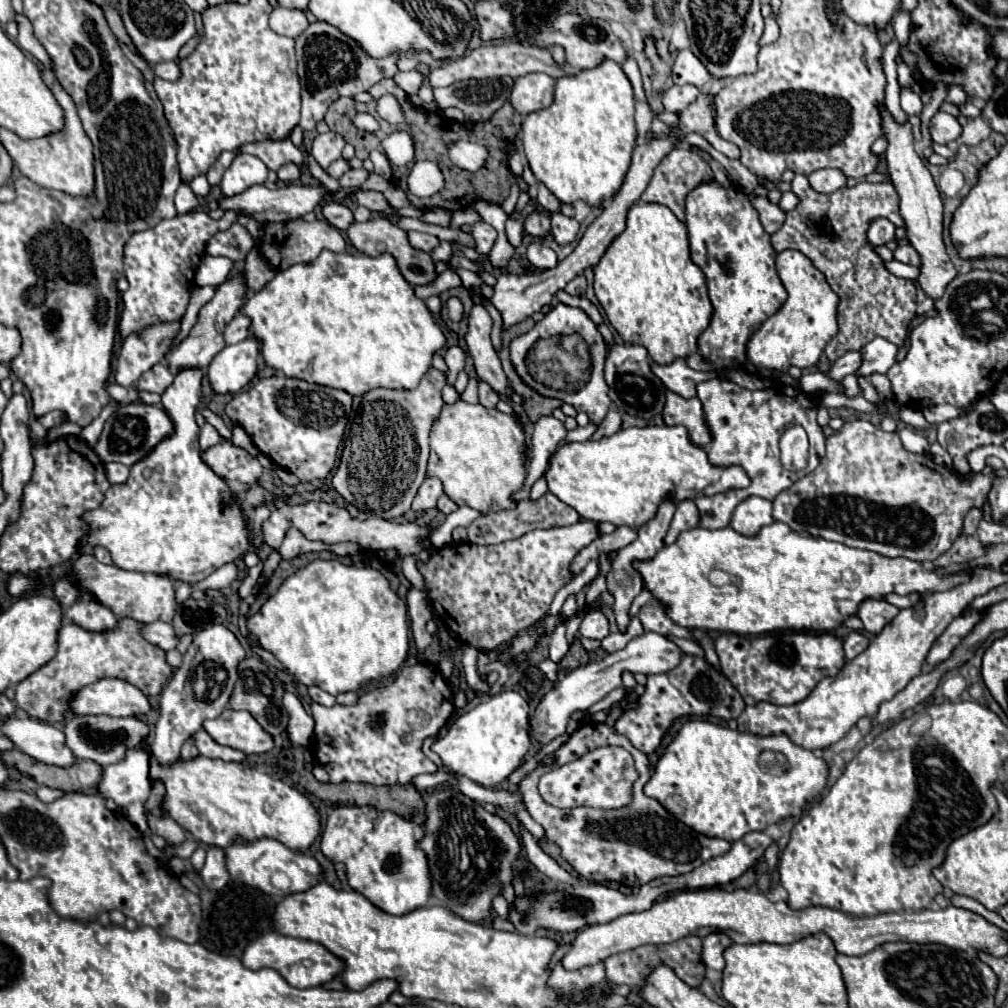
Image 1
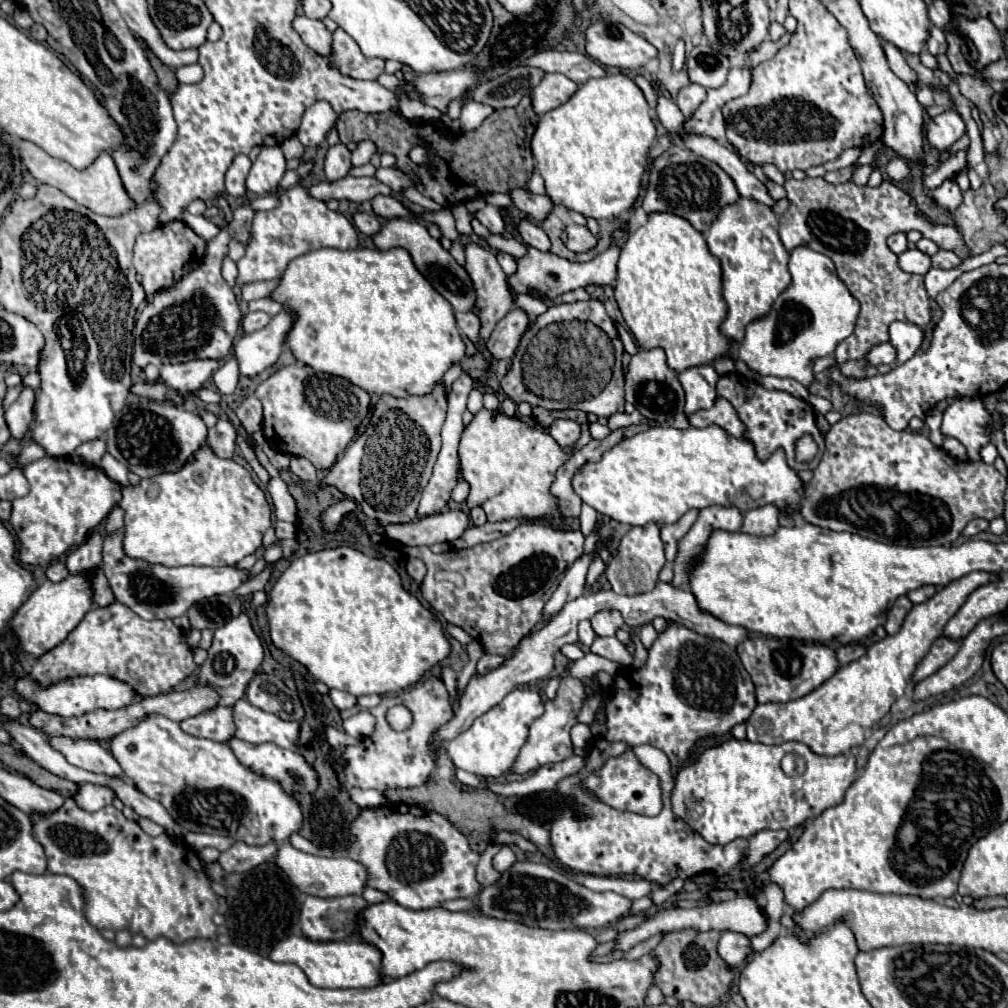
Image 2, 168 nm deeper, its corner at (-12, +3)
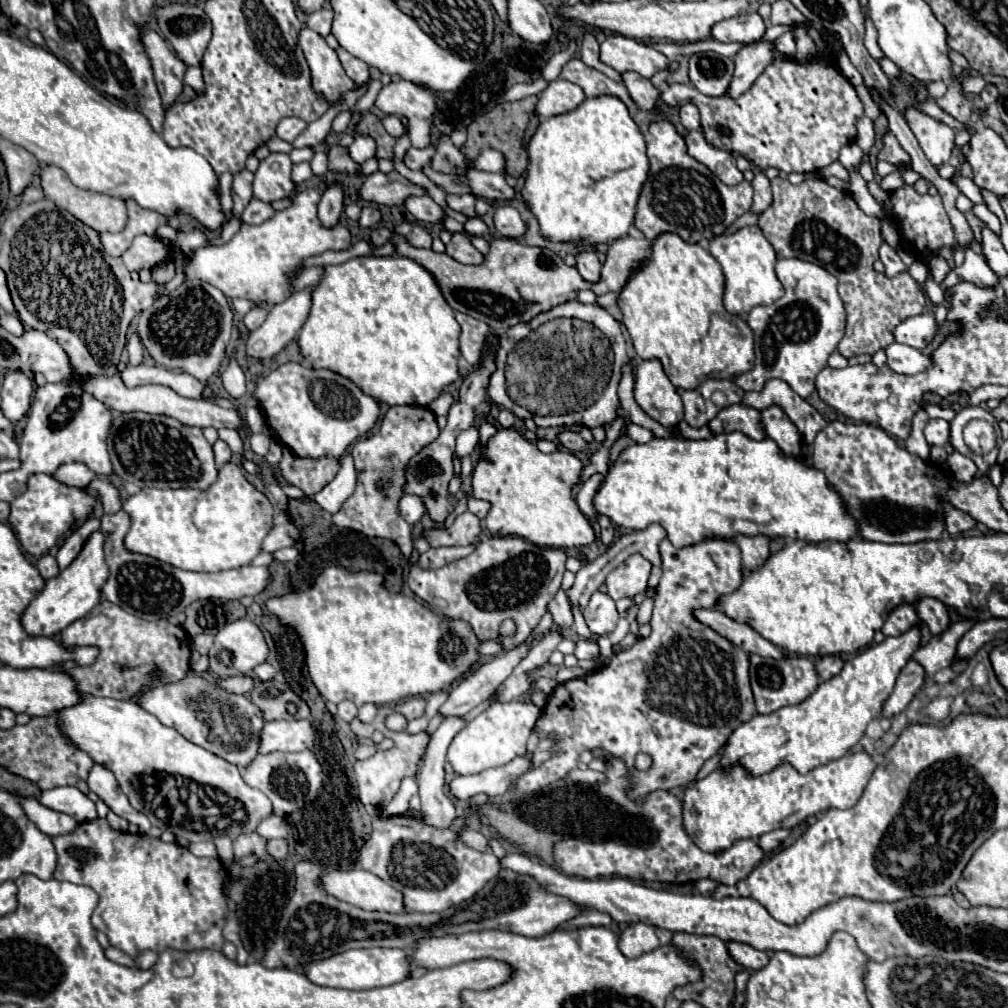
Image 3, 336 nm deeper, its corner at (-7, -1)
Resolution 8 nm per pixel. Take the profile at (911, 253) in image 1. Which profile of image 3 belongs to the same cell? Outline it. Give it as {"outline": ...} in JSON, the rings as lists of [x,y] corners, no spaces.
{"outline":[[[972,248],[966,250],[966,260],[962,266],[956,266],[954,270],[948,272],[948,276],[942,282],[942,288],[952,288],[960,282],[972,282],[972,284],[980,284],[982,288],[996,288],[996,284],[1000,282],[998,276],[988,268],[988,264],[984,262],[984,256]]]}

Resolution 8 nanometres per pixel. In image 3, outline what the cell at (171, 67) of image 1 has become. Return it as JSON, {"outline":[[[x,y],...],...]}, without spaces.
{"outline":[[[190,66],[186,70],[186,76],[184,76],[184,84],[192,86],[198,94],[204,92],[204,80],[202,80],[202,70],[198,66]]]}

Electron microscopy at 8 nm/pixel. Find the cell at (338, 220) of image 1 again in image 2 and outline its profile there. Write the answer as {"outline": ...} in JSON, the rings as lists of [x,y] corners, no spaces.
{"outline":[[[355,212],[355,214],[353,214],[353,224],[355,224],[355,228],[357,228],[359,232],[363,232],[363,234],[367,234],[367,236],[377,234],[379,228],[381,228],[379,220],[377,220],[375,216],[365,214],[365,212]]]}

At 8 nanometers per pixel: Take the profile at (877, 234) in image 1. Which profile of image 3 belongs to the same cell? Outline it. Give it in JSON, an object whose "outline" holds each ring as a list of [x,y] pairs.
{"outline":[[[882,244],[882,246],[880,246],[880,260],[882,260],[882,264],[884,264],[884,276],[888,276],[888,278],[894,278],[894,276],[898,276],[900,272],[906,270],[906,266],[904,266],[904,262],[898,258],[896,250],[890,248],[888,244]]]}

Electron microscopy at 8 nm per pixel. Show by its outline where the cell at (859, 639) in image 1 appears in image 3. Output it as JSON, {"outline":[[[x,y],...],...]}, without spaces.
{"outline":[[[822,656],[816,662],[816,672],[822,680],[830,680],[832,676],[836,676],[840,672],[842,666],[844,666],[844,660],[840,656]]]}

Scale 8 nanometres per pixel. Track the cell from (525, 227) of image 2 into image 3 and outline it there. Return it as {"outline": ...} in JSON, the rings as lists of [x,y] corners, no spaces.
{"outline":[[[508,204],[498,206],[494,212],[494,224],[498,228],[500,234],[508,236],[508,238],[518,238],[526,232],[526,224],[520,218],[520,212]]]}

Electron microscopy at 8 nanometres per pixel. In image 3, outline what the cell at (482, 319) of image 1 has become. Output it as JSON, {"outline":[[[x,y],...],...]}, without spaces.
{"outline":[[[452,234],[450,244],[446,244],[446,254],[460,264],[480,264],[484,256],[470,244],[466,234]]]}

